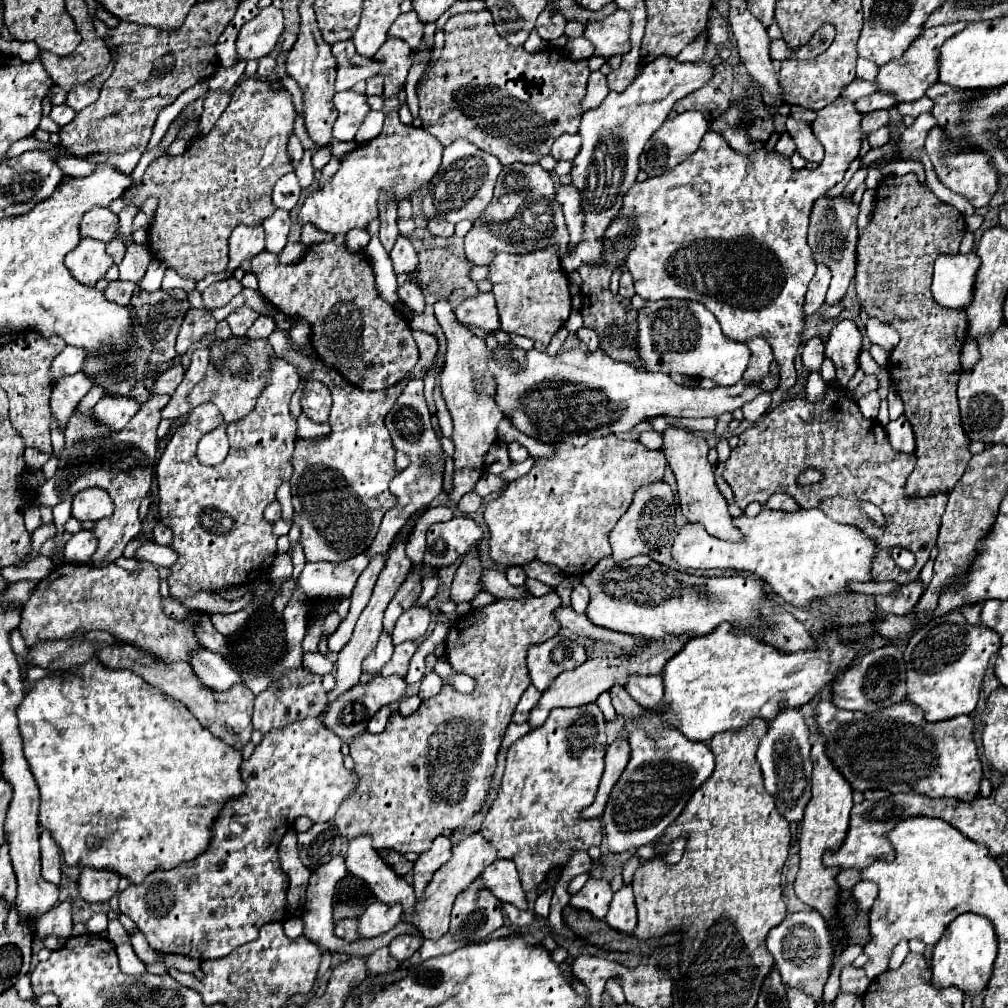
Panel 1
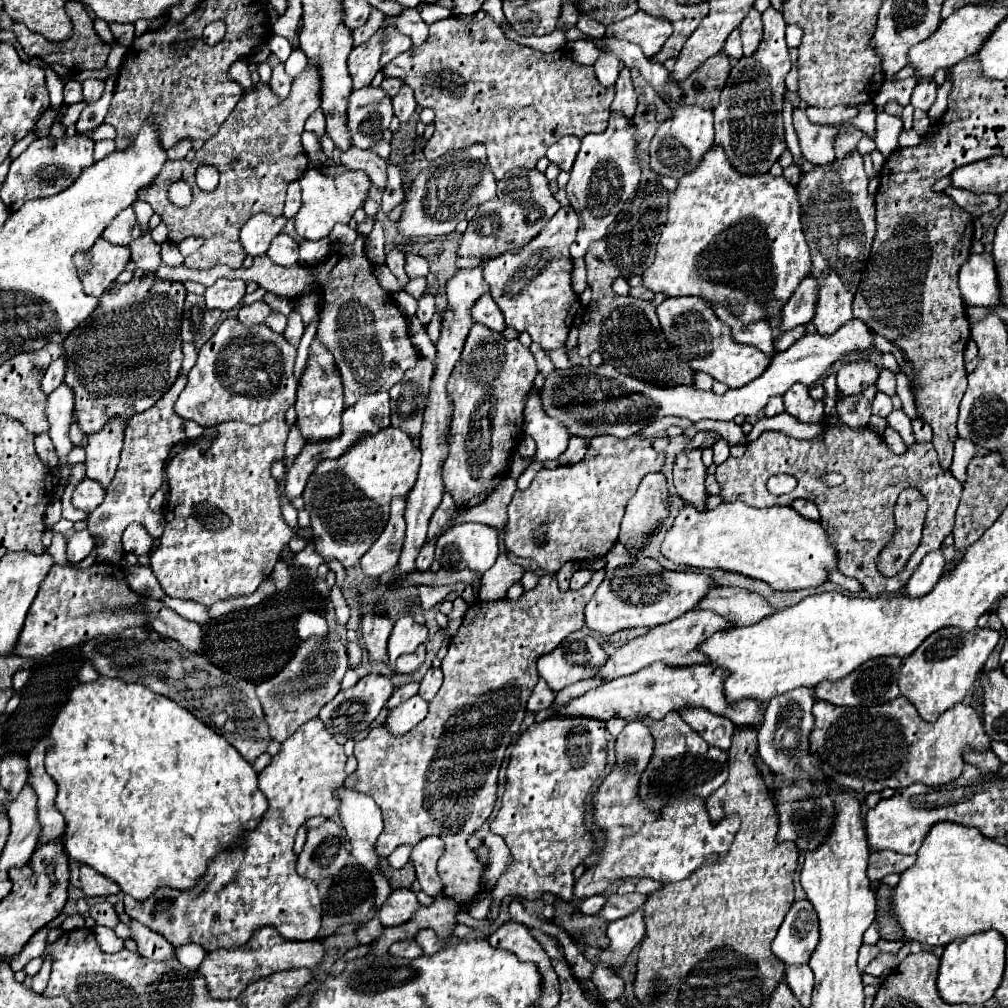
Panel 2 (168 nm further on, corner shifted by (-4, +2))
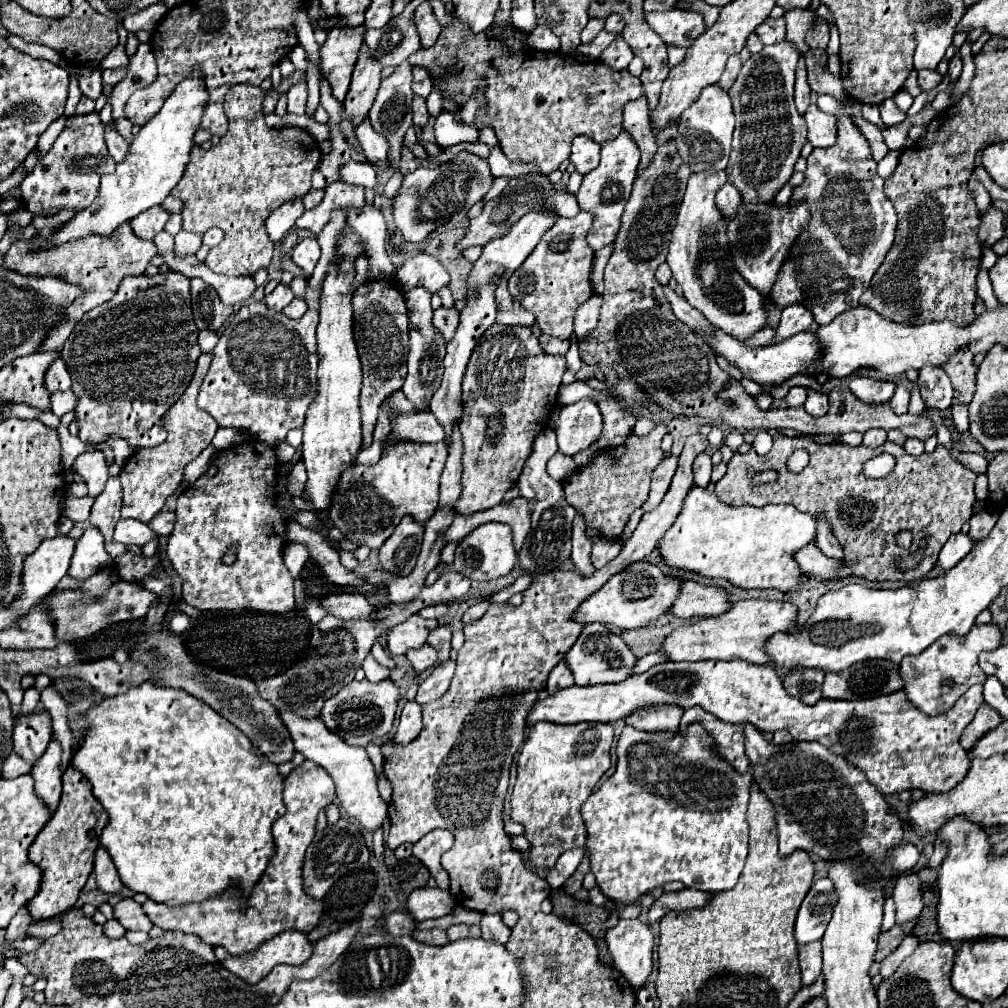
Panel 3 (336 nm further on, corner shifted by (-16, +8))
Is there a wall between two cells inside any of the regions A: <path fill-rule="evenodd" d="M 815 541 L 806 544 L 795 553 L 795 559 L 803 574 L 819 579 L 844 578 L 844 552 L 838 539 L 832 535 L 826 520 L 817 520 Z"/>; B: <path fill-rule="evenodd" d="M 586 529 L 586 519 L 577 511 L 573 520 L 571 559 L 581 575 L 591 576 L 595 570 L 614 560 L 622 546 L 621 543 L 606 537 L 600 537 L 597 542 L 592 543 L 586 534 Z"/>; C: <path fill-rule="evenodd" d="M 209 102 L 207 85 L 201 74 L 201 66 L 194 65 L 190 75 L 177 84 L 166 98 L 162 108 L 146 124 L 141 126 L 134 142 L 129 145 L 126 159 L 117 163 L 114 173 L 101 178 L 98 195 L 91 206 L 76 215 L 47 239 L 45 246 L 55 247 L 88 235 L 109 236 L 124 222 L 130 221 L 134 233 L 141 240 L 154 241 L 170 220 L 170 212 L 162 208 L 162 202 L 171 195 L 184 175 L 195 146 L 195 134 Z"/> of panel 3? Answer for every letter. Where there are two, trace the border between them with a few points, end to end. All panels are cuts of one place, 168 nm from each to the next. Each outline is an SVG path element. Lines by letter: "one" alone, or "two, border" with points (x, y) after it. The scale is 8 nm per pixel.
A: two, border (814, 541), (826, 555), (842, 561)
B: two, border (593, 543), (589, 558), (591, 565), (595, 569)
C: two, border (161, 205), (152, 205), (141, 211), (131, 221)

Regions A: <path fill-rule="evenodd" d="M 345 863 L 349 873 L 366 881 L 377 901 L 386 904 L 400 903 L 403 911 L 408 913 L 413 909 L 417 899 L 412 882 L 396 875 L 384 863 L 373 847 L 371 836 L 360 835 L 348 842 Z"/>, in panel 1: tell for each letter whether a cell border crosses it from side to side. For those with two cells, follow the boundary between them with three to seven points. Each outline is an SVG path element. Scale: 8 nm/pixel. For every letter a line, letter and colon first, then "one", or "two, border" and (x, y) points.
A: one

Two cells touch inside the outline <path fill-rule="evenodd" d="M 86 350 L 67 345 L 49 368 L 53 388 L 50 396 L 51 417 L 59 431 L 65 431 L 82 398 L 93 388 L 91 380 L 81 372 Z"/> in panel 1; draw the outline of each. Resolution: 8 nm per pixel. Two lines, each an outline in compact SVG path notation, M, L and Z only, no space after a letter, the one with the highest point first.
M67 345L56 358L49 368L49 376L52 381L63 379L63 376L70 376L81 372L82 363L86 356L86 350L75 346Z
M82 372L63 376L63 379L53 383L50 396L51 417L56 420L59 431L65 431L79 402L92 388L91 380Z

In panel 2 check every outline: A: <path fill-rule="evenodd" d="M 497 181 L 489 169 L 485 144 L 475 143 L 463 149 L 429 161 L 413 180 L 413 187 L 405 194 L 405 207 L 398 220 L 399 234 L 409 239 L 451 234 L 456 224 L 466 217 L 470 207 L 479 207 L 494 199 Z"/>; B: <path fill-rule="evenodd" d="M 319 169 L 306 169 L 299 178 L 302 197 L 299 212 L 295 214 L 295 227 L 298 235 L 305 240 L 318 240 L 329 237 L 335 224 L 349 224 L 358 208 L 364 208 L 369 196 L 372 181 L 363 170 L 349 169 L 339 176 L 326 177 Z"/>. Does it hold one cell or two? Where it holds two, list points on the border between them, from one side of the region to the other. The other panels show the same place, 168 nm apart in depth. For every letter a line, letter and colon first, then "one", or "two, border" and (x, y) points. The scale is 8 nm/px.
A: one
B: one

